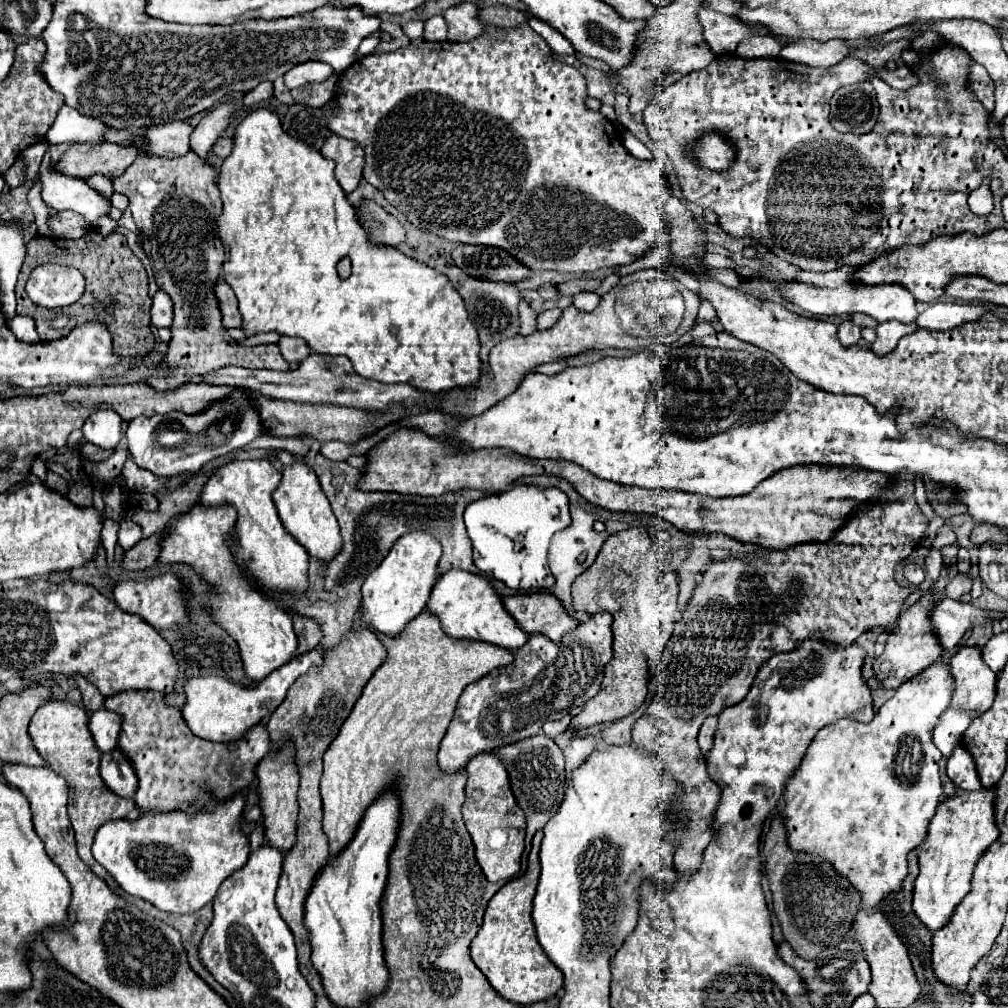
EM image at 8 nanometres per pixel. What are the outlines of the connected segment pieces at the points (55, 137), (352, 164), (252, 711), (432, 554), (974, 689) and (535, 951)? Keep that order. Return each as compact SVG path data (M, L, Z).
M62 105L50 127L50 143L84 143L84 141L104 141L104 131L108 127L100 121L80 115L76 109Z
M332 135L320 151L326 159L336 161L336 179L344 193L352 193L362 179L364 149L356 141Z
M314 649L306 655L298 655L290 659L286 665L280 669L272 671L264 681L256 683L254 687L242 687L240 683L234 683L226 677L220 675L208 675L208 677L190 677L184 683L184 693L186 693L186 703L182 707L182 715L194 735L200 735L202 739L208 741L238 741L246 737L246 731L252 729L254 725L262 723L266 717L270 717L276 707L286 699L286 693L290 685L304 675L314 663L320 665L322 651Z
M406 533L388 551L388 557L362 583L362 623L372 625L384 635L396 637L422 613L430 591L438 579L438 559L442 545L430 533Z
M962 647L950 661L950 673L954 679L954 695L948 709L940 715L932 731L932 741L942 751L944 757L950 757L952 749L962 743L968 725L992 707L994 693L996 693L996 673L988 669L988 665L982 659L982 651L978 647Z
M538 831L532 839L532 849L530 849L524 877L516 877L508 881L492 897L484 913L482 927L470 945L472 961L476 963L476 967L482 969L482 973L486 975L490 985L496 989L496 993L518 1005L530 1005L530 1003L544 1001L548 997L554 997L562 989L562 973L546 957L544 949L540 947L536 939L534 923L530 917L532 899L536 893L538 875L540 875L540 861L538 861L540 841L542 841L542 831Z

